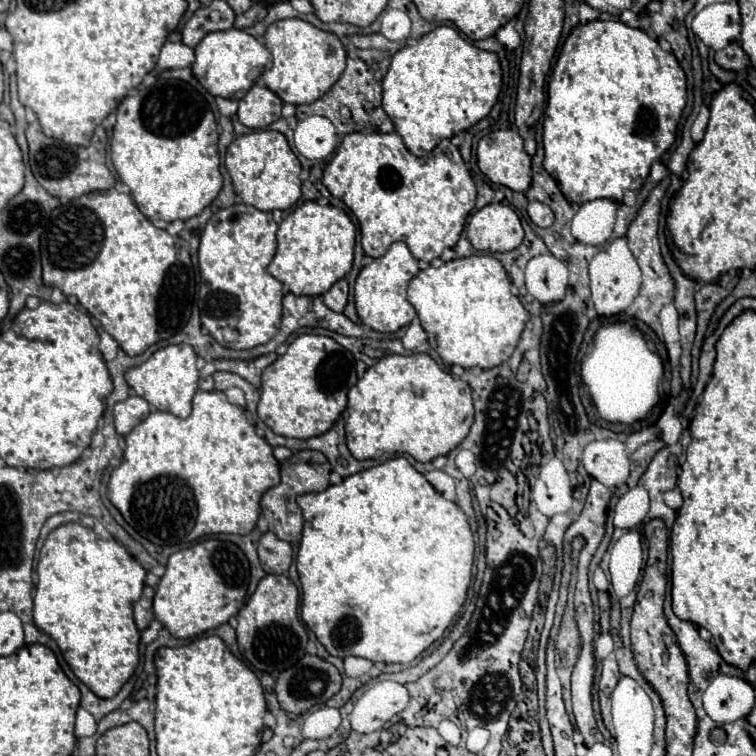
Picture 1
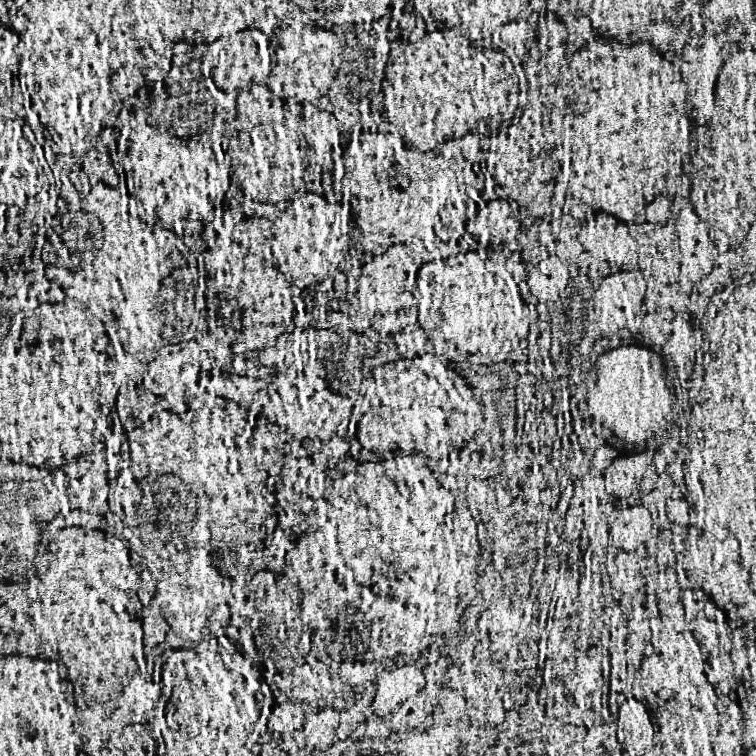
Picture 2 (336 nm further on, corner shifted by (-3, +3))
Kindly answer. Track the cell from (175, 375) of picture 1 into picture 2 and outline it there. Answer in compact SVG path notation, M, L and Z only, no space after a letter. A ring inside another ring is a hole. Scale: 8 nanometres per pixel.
M194 339L164 345L158 349L154 359L148 363L146 371L142 373L142 385L144 385L144 389L148 389L150 393L156 395L158 405L162 409L166 409L174 415L182 415L188 411L194 395L202 393L208 383L210 375L202 369L200 361L202 361L202 353L200 353L200 347Z

